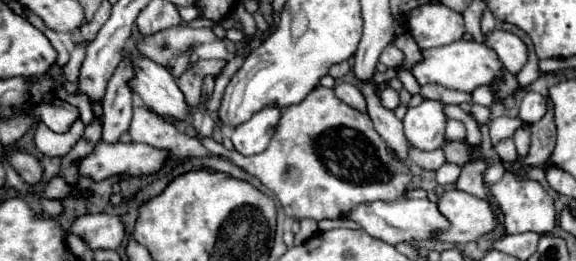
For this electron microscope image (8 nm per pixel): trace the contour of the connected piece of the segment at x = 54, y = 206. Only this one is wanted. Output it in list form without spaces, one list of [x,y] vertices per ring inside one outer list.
[[[41,198],[39,200],[41,202],[41,206],[43,206],[43,212],[47,212],[49,216],[57,216],[57,214],[61,214],[61,210],[63,210],[63,206],[61,206],[61,200],[49,200],[49,198]]]

